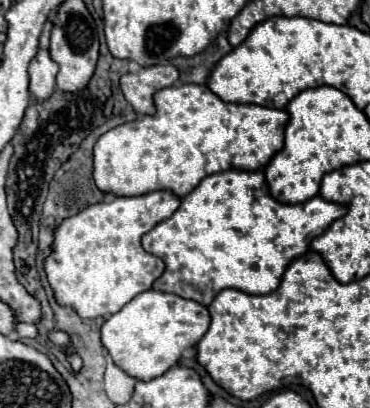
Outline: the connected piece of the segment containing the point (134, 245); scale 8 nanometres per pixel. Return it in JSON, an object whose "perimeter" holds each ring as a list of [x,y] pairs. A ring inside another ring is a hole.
{"perimeter":[[[162,190],[134,198],[116,196],[66,218],[54,230],[54,250],[44,262],[56,300],[62,306],[72,306],[82,318],[98,318],[116,314],[132,298],[150,290],[162,276],[164,262],[148,254],[140,240],[156,224],[170,218],[178,206],[180,198],[170,190]]]}

